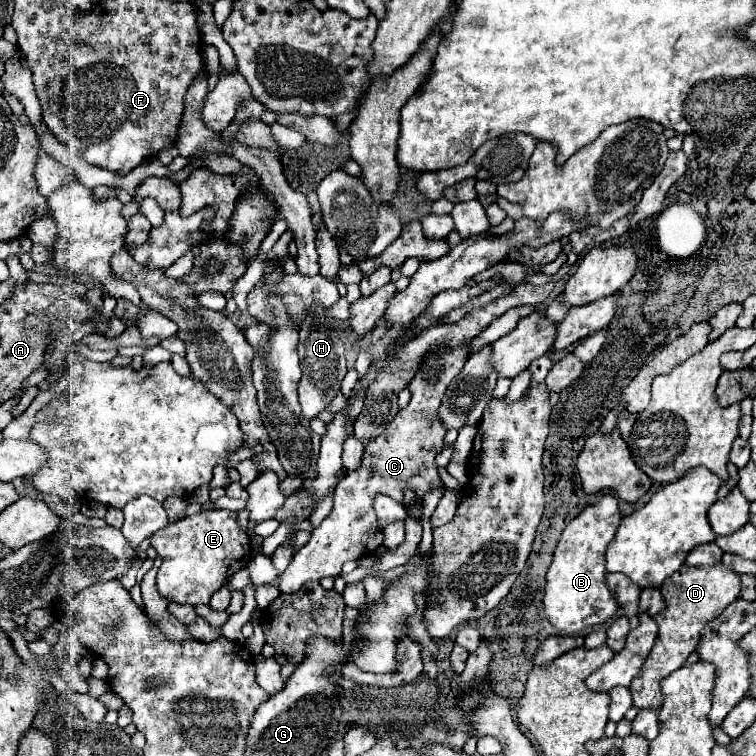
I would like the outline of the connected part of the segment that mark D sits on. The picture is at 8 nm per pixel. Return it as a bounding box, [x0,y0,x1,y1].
[629,564,741,710]

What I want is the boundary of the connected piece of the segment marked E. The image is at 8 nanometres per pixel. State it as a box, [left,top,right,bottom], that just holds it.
[151,510,253,604]

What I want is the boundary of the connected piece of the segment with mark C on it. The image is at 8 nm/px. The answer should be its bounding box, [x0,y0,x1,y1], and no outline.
[279,346,467,594]

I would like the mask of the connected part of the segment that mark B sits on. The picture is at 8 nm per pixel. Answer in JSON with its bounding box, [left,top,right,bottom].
[543,494,621,634]

